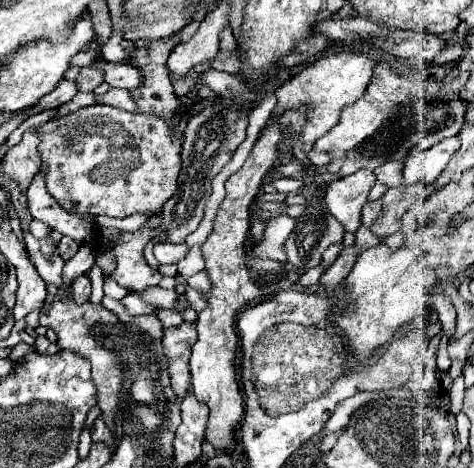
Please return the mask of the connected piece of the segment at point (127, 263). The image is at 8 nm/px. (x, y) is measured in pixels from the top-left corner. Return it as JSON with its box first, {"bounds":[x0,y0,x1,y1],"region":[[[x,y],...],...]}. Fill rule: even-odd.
{"bounds":[111,227,165,291],"region":[[[143,227],[135,233],[127,233],[127,231],[119,233],[119,237],[113,245],[115,257],[117,257],[117,267],[111,273],[111,277],[121,287],[125,287],[127,291],[143,291],[145,287],[157,285],[163,279],[163,275],[157,269],[149,267],[149,263],[143,257],[145,245],[163,231],[165,231],[163,227],[161,229]]]}

